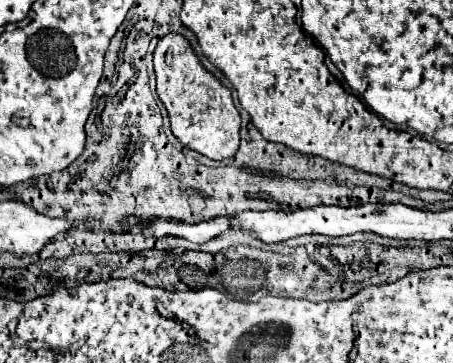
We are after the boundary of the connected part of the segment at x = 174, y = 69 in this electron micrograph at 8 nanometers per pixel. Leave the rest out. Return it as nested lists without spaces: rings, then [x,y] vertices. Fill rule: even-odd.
[[[180,34],[164,36],[154,50],[156,90],[168,110],[174,136],[188,148],[210,160],[232,158],[240,142],[240,114],[234,108],[230,90],[224,88],[196,58],[188,40]]]

